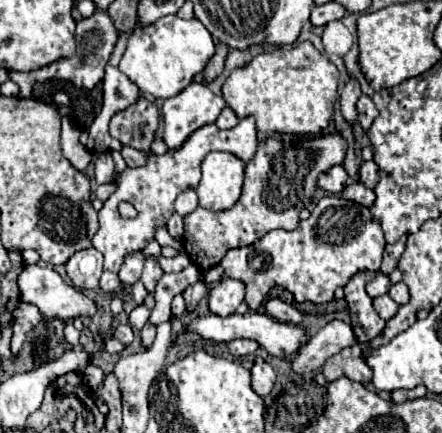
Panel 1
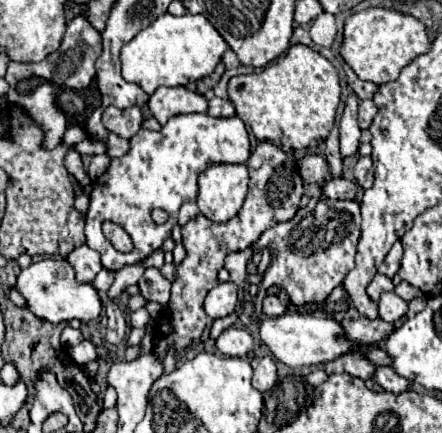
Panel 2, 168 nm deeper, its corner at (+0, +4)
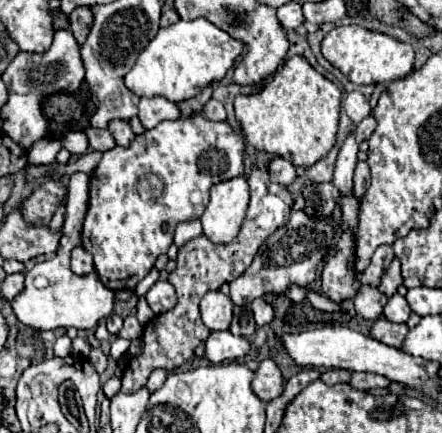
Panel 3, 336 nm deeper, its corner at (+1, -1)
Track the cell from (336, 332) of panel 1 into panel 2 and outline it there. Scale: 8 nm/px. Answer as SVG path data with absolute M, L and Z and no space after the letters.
M358 318L358 320L342 320L342 336L346 340L352 342L384 342L390 332L392 332L392 324L384 322L382 318L376 320L366 320L366 318Z

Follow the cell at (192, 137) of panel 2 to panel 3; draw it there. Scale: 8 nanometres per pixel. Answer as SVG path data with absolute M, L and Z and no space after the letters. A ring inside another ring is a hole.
M195 115L189 119L163 121L155 129L137 135L127 149L113 147L105 151L101 163L91 173L91 199L83 225L83 247L93 255L101 283L111 291L135 289L153 269L155 259L167 253L177 223L201 217L211 185L243 175L243 147L243 139L233 133L227 121L215 123L203 115ZM163 225L167 225L165 233L161 229Z

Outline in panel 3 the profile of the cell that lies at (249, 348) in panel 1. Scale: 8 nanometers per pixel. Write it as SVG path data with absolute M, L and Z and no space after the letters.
M213 331L205 341L205 357L211 363L223 363L245 357L249 349L251 345L245 337L235 337L229 331Z

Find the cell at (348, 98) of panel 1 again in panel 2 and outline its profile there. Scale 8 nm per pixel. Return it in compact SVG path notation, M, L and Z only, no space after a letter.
M348 96L344 114L340 120L340 152L342 152L342 156L352 156L360 144L360 126L356 120L356 112L358 112L358 98Z

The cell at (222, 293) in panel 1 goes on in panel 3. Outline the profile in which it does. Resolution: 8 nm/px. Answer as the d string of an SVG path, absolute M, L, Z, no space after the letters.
M209 291L201 299L201 321L209 331L229 329L233 317L233 301L221 291Z

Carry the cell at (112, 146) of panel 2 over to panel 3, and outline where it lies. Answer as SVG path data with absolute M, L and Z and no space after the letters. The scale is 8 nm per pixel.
M87 127L85 135L89 139L89 147L93 151L107 151L111 147L115 147L115 139L111 137L111 133L107 129L95 129L95 127Z

